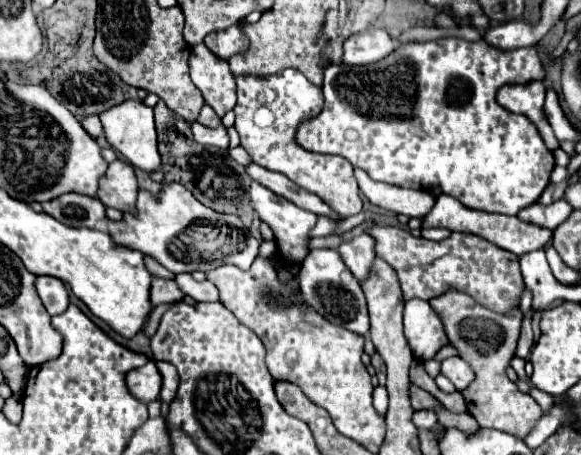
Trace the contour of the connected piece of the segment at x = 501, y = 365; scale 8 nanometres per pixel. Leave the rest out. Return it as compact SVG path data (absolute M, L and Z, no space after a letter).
M449 291L429 301L437 315L443 319L445 331L449 335L451 345L461 353L461 357L473 367L475 381L463 391L467 399L469 413L479 421L481 427L499 429L515 437L525 437L533 423L541 417L541 407L529 397L527 393L521 393L513 381L505 375L505 369L509 367L511 357L515 355L519 329L523 313L519 309L513 309L509 313L495 313L483 305L479 305L473 297L461 293L461 291Z

